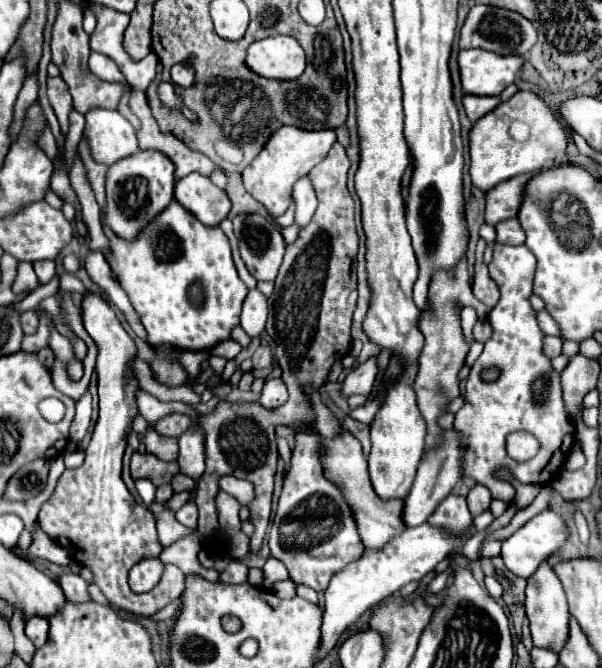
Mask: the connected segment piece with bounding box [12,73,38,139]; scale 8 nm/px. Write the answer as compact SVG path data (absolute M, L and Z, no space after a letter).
M32 73L30 77L26 77L24 87L22 87L18 101L16 101L16 113L14 113L14 123L12 123L12 137L14 139L20 133L20 125L22 125L22 117L24 117L26 107L30 103L34 103L36 99L38 99L38 77L36 77L36 73Z

